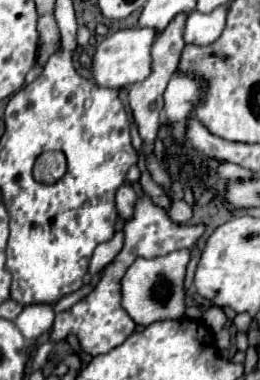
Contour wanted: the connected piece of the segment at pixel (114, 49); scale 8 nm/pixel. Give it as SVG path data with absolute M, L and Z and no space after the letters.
M141 27L133 29L121 29L115 31L113 35L105 37L93 55L93 65L91 65L91 75L93 83L99 87L111 87L111 89L123 89L125 85L139 83L149 75L149 63L151 63L151 45L155 41L153 31L145 31Z

